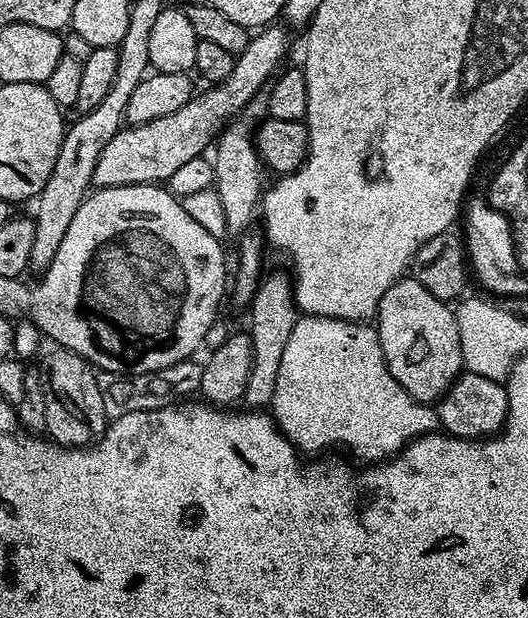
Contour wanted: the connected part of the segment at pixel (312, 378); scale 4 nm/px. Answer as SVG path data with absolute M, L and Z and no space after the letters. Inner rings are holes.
M304 315L297 318L294 325L294 333L290 333L290 342L287 343L285 351L282 352L282 366L278 369L278 385L274 385L274 397L270 404L270 414L276 421L276 426L283 432L284 436L296 446L301 453L307 451L324 451L335 443L345 443L360 461L387 461L399 456L400 452L414 439L435 432L438 427L438 419L425 404L416 400L413 395L408 395L398 381L390 373L390 369L384 360L380 334L376 332L375 326L364 321L353 321L350 319L335 319L334 317L322 317L321 315Z

